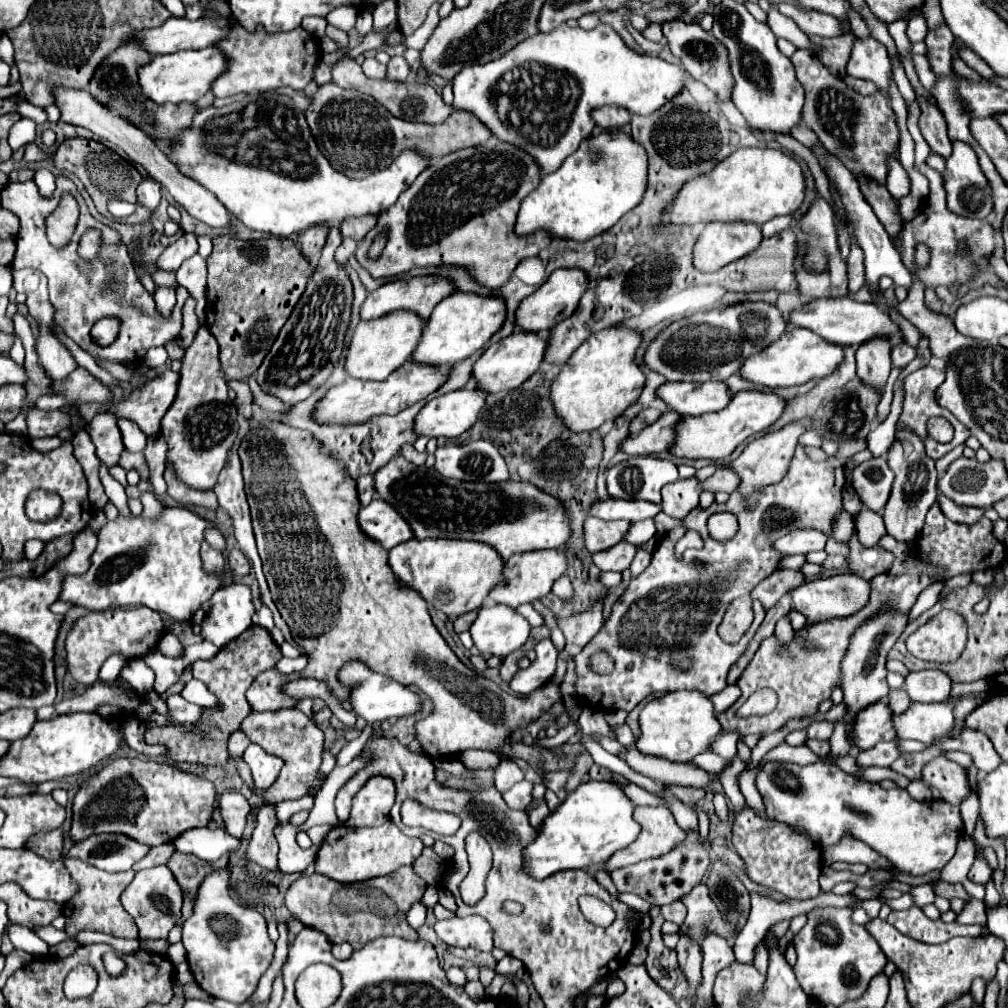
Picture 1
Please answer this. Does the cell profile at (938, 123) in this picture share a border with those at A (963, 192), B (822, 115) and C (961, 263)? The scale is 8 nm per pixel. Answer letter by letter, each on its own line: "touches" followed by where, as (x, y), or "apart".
A: touches (951, 150)
B: apart
C: touches (920, 128)

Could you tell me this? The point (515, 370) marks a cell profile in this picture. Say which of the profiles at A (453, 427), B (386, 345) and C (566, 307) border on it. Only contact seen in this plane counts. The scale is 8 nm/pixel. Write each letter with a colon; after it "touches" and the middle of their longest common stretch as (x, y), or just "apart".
A: touches (481, 390)
B: apart
C: touches (529, 332)

